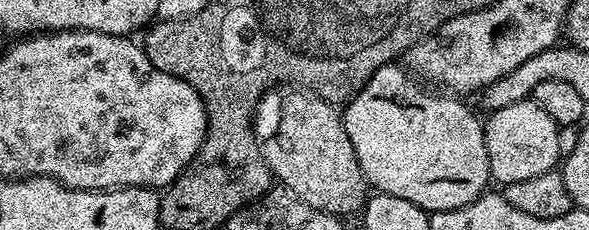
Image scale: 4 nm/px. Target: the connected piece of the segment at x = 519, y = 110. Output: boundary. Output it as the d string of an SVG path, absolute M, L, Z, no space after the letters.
M531 98L506 105L506 109L491 112L487 118L484 123L484 140L488 154L488 174L495 182L497 179L500 185L530 181L530 177L538 177L553 170L561 162L561 128L550 117L550 113L546 113L546 109L542 109L542 105Z

